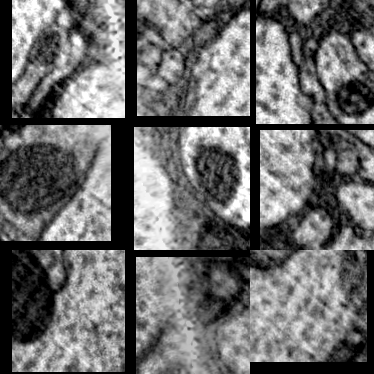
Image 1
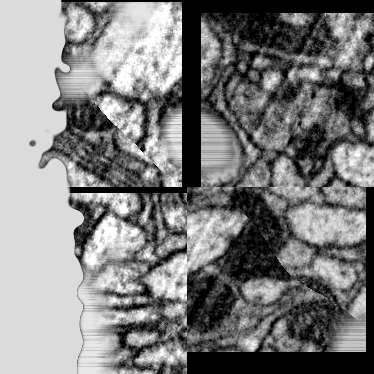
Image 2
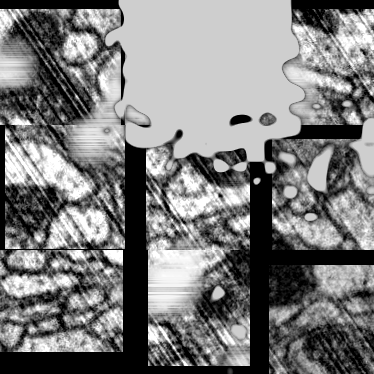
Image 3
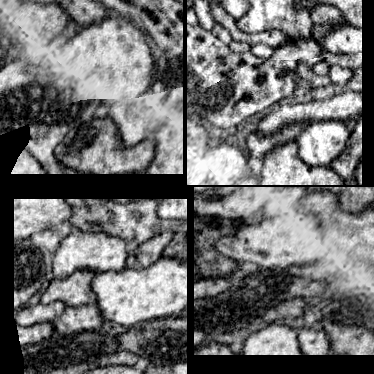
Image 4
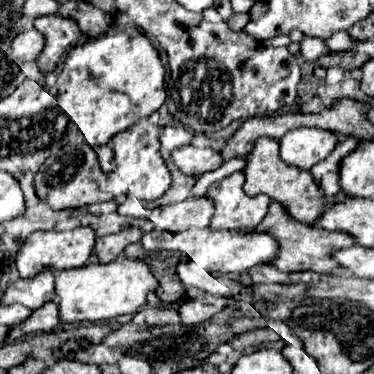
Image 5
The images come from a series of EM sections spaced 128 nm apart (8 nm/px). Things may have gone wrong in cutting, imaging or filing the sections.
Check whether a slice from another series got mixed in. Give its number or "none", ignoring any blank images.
1

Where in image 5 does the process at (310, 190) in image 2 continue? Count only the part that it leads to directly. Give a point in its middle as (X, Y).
(233, 210)

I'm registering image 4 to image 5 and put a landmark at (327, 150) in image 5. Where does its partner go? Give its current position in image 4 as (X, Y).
(332, 147)

